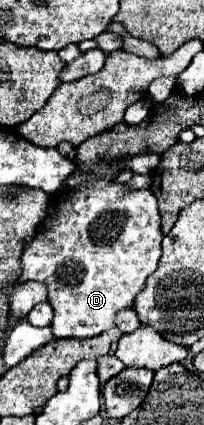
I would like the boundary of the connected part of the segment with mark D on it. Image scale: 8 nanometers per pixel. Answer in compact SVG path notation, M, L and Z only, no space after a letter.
M96 178L96 182L92 180L84 186L80 184L72 190L52 194L46 218L22 250L20 280L38 280L46 284L48 302L54 308L50 328L56 338L88 338L112 328L116 312L132 306L136 294L144 288L146 278L156 270L160 242L164 238L156 196L150 190L124 190L128 190L128 186L122 182Z

